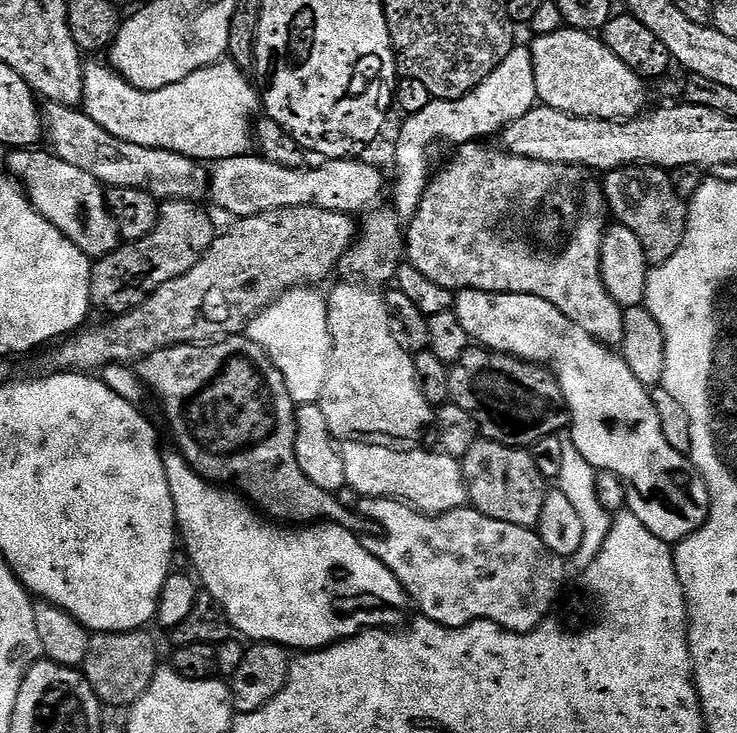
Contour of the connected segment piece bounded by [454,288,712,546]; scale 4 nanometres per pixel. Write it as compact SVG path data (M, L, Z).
M466 288L455 293L454 311L458 322L462 322L462 327L466 329L469 341L494 352L528 360L531 364L543 364L550 369L564 395L570 433L579 453L595 470L610 470L610 474L618 474L618 478L622 478L628 499L627 511L635 514L650 534L662 538L670 546L676 546L704 526L712 505L710 490L691 459L666 442L662 422L658 422L658 410L654 410L651 391L638 382L638 378L634 378L619 351L598 343L593 336L586 334L586 330L582 330L582 326L570 322L558 306L550 306L546 298L534 298L530 294L479 292Z

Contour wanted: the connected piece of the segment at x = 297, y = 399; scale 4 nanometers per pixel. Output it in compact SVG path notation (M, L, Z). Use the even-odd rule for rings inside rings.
M312 286L291 288L283 292L274 303L253 318L246 335L253 340L272 361L290 390L290 398L297 406L320 402L322 386L326 382L328 367L332 361L332 339L328 329L328 301L316 293Z

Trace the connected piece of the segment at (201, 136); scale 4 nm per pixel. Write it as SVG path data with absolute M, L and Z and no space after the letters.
M225 58L219 64L194 70L182 82L147 92L130 86L111 67L89 63L84 69L82 108L114 138L177 152L197 162L225 160L245 155L254 144L258 92L253 81L244 76L245 69Z

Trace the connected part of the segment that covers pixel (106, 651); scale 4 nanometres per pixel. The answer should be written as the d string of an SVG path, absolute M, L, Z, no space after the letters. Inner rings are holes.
M136 629L91 635L90 648L82 671L103 705L131 707L149 688L160 661L156 642L147 632L145 629Z

